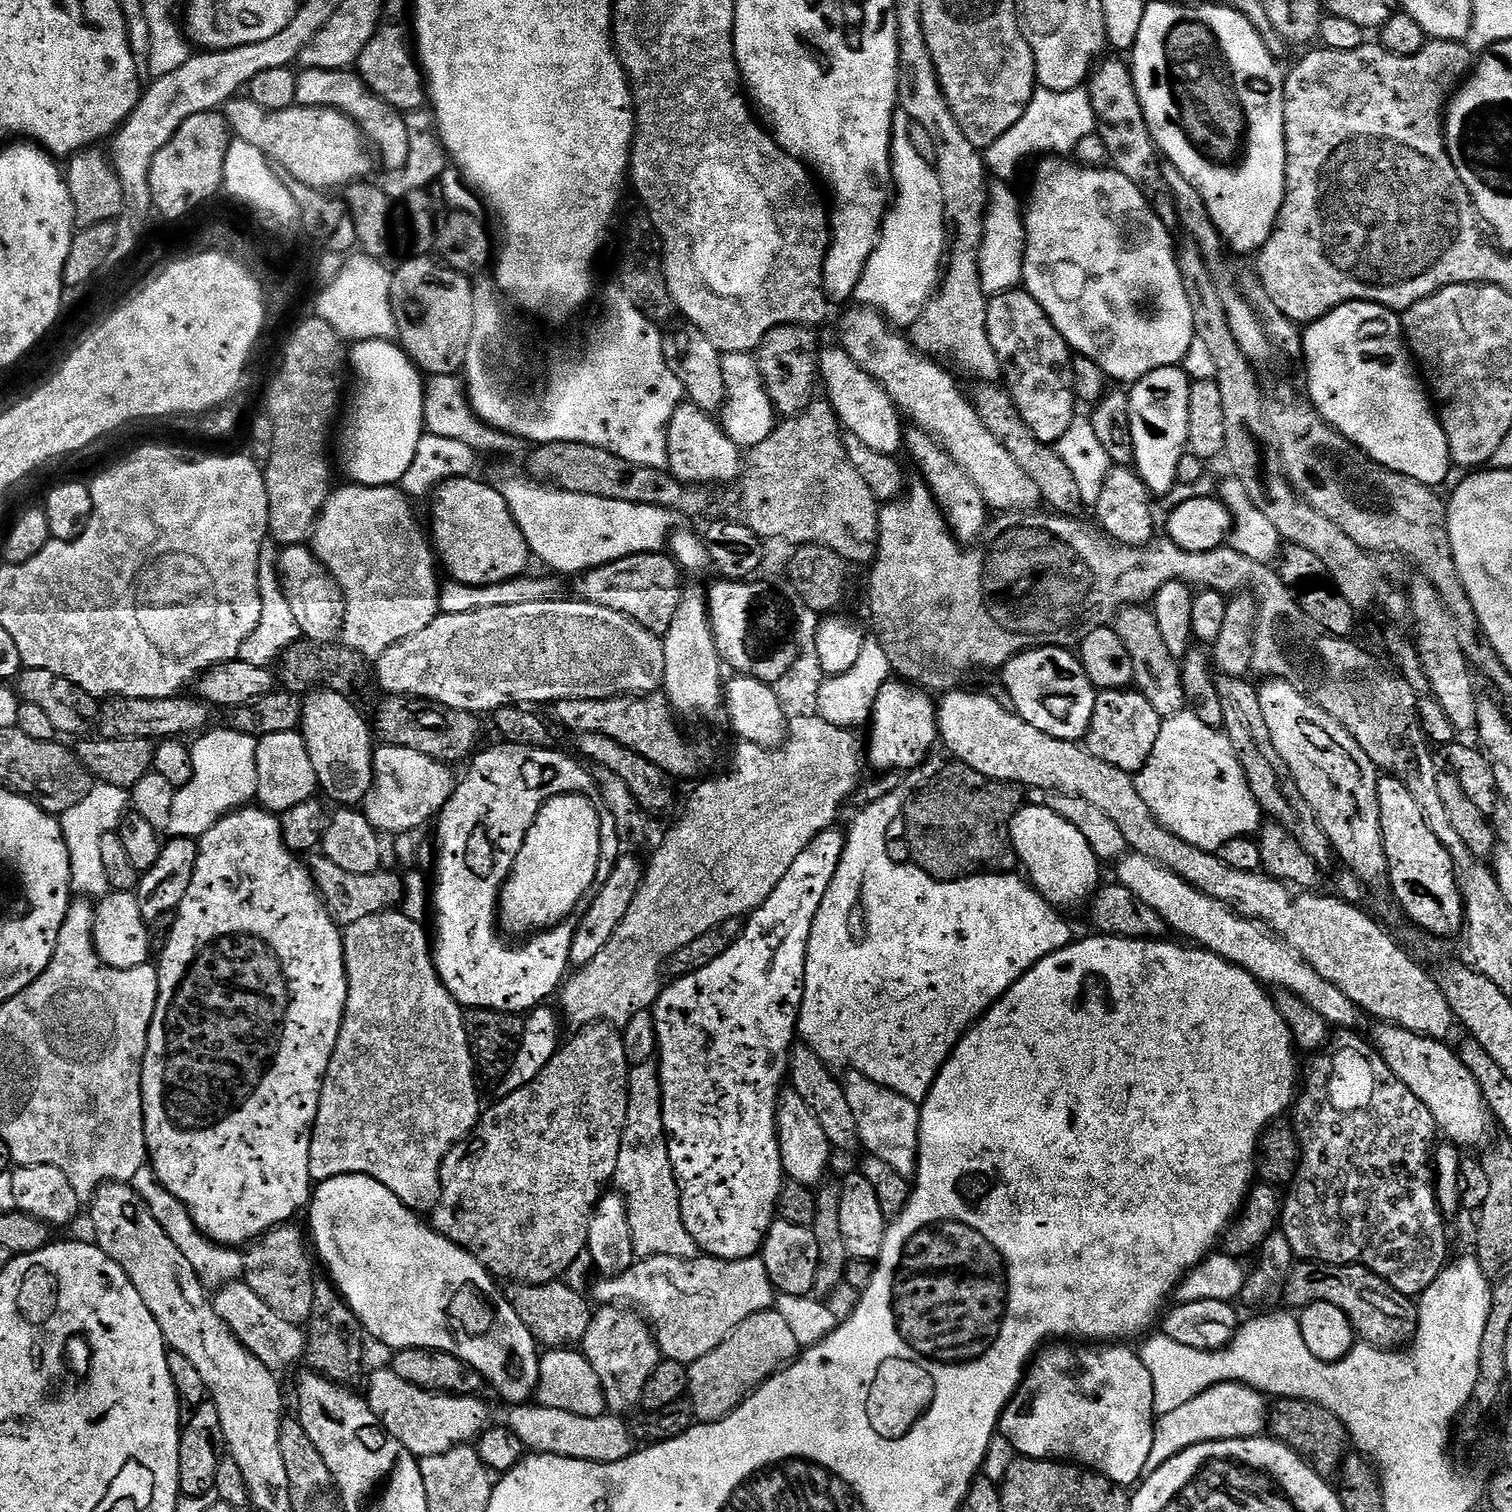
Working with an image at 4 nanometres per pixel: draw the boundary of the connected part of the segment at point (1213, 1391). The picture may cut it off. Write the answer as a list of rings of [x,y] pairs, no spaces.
[[[1215,1384],[1207,1388],[1197,1397],[1190,1398],[1190,1402],[1178,1406],[1178,1410],[1170,1410],[1170,1414],[1155,1421],[1153,1446],[1145,1473],[1158,1470],[1158,1466],[1166,1466],[1170,1458],[1182,1454],[1182,1450],[1190,1450],[1190,1446],[1261,1435],[1270,1424],[1270,1404],[1267,1402],[1265,1393],[1256,1392],[1244,1384]]]

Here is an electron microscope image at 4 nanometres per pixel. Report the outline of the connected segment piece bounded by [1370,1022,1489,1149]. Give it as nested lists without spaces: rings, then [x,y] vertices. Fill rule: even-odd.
[[[1383,1022],[1377,1023],[1375,1027],[1370,1035],[1371,1043],[1386,1066],[1390,1066],[1390,1070],[1410,1090],[1410,1094],[1414,1094],[1414,1098],[1421,1100],[1426,1110],[1430,1110],[1439,1135],[1461,1149],[1472,1148],[1480,1143],[1483,1145],[1488,1103],[1474,1074],[1466,1070],[1459,1055],[1453,1049],[1451,1052],[1443,1040],[1432,1040],[1429,1036],[1419,1036],[1405,1028]]]

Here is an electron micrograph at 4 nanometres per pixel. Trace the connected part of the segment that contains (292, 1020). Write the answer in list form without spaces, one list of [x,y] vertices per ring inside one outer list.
[[[313,798],[298,802],[296,808],[279,813],[278,819],[259,806],[238,808],[223,816],[217,824],[212,824],[199,836],[194,872],[182,902],[176,907],[172,933],[164,944],[164,953],[158,959],[158,1006],[154,1006],[154,1018],[150,1022],[148,1045],[142,1066],[144,1133],[150,1166],[161,1186],[190,1214],[196,1229],[226,1248],[239,1249],[247,1246],[272,1228],[289,1223],[295,1212],[303,1213],[307,1209],[314,1191],[314,1181],[310,1174],[312,1127],[318,1114],[324,1075],[338,1042],[348,997],[342,929],[324,909],[324,902],[311,880],[311,873],[303,863],[299,864],[292,857],[292,852],[288,849],[321,847],[326,811],[324,812],[318,801],[319,799]]]

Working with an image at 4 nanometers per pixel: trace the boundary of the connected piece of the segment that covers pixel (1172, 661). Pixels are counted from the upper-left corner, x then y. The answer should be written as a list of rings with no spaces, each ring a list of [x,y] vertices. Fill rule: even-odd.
[[[1125,606],[1116,613],[1114,627],[1118,638],[1122,638],[1122,646],[1126,646],[1130,662],[1134,664],[1135,687],[1146,698],[1146,702],[1158,710],[1161,718],[1177,716],[1185,711],[1180,660],[1172,657],[1166,648],[1154,612],[1144,606]]]

